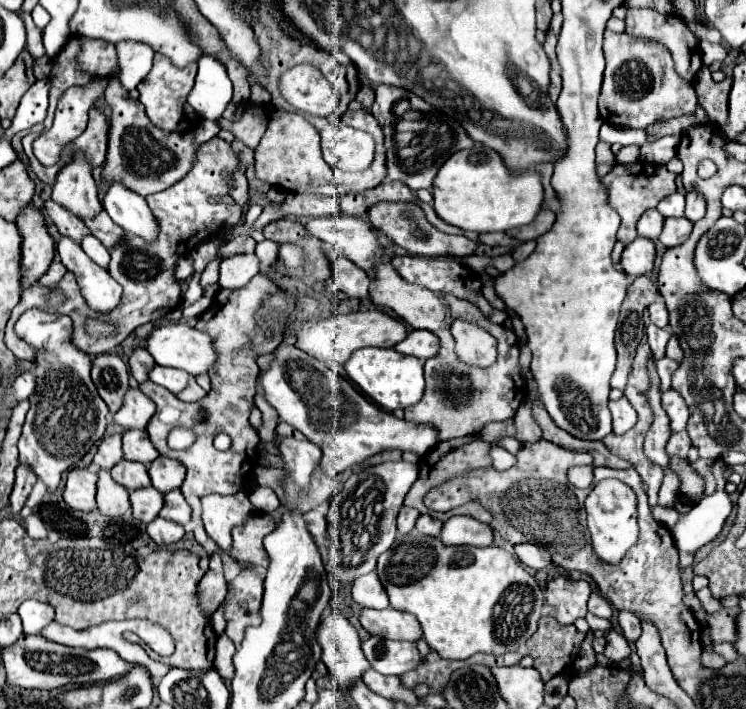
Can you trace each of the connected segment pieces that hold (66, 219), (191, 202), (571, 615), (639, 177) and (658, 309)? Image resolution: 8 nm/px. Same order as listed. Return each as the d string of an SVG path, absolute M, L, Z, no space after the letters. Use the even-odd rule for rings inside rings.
M52 199L46 201L46 215L56 223L58 231L66 237L70 237L76 243L82 243L82 239L86 235L90 235L90 229L84 225L82 219L74 217L72 213L68 213L66 209L62 209L58 203L54 203Z
M214 137L212 141L200 145L196 161L186 177L182 177L172 187L146 197L154 217L160 223L160 235L158 235L156 243L148 243L148 241L142 241L140 237L126 235L126 241L122 241L122 245L116 245L110 251L112 259L110 259L108 273L124 287L122 301L110 315L98 315L96 311L92 311L86 305L86 301L78 293L78 285L76 285L72 273L66 273L58 281L58 289L66 295L66 303L56 307L54 313L70 315L70 319L74 321L74 339L72 341L82 351L86 351L92 357L108 353L110 349L120 345L120 341L124 341L138 325L158 321L158 319L162 319L164 313L178 307L180 287L178 287L178 281L174 279L174 263L182 255L188 255L188 251L192 251L200 241L216 235L220 231L220 227L238 225L242 219L242 209L238 205L224 205L224 203L208 201L208 197L226 195L230 191L232 173L236 171L236 167L238 167L238 157L234 155L230 143L226 143L220 137ZM224 171L228 171L228 179L222 177ZM90 317L94 317L94 319L100 317L102 321L112 321L116 325L116 335L114 337L88 335L84 329L84 321Z
M556 577L546 585L546 603L554 609L554 619L562 625L570 625L586 615L586 601L592 589L588 581L572 581Z
M638 161L636 165L642 165L646 169L642 171L628 171L628 165L618 163L608 175L604 175L600 181L606 185L606 195L608 195L608 205L622 217L622 227L618 231L618 241L624 245L632 243L636 239L636 221L640 215L652 207L656 207L666 195L672 195L676 191L676 175L666 169L666 165L654 165L654 163L644 163Z
M656 301L648 307L650 311L650 321L656 325L656 327L666 327L668 325L668 311L666 311L666 305L664 301Z

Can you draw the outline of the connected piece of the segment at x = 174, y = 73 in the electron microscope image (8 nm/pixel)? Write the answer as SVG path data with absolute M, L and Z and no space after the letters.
M156 53L154 55L154 65L150 73L140 81L138 91L140 91L140 103L146 107L146 115L150 121L167 132L185 133L195 128L192 120L194 111L188 105L188 93L194 87L194 77L196 77L196 63L186 65L184 69L176 67L168 57Z

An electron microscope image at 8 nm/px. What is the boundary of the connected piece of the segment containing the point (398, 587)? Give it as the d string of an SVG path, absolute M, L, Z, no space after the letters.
M416 531L398 535L394 545L378 557L378 577L384 585L390 607L418 617L424 639L444 659L468 659L476 653L504 655L518 651L536 631L542 617L544 593L524 565L502 547L448 547L438 537L420 535Z

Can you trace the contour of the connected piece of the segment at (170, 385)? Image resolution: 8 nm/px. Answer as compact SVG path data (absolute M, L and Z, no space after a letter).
M156 367L150 373L150 381L154 381L156 385L162 385L172 395L178 395L180 391L186 389L188 377L190 375L186 371L182 371L182 369L170 369L170 367Z

